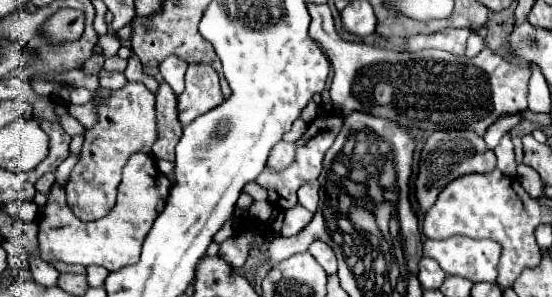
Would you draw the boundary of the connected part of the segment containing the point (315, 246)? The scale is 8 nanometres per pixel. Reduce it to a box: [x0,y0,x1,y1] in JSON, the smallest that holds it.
[309,242,337,274]

